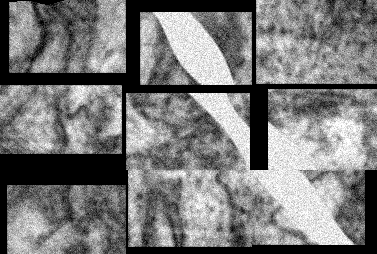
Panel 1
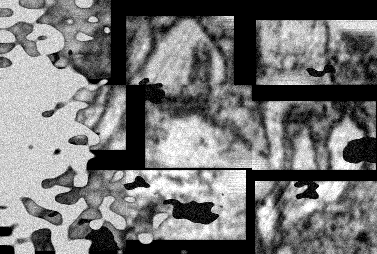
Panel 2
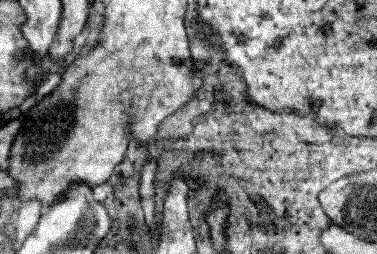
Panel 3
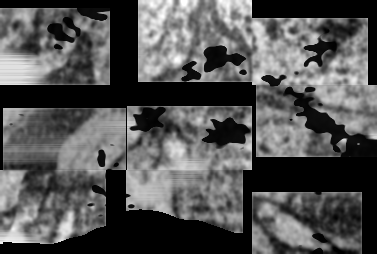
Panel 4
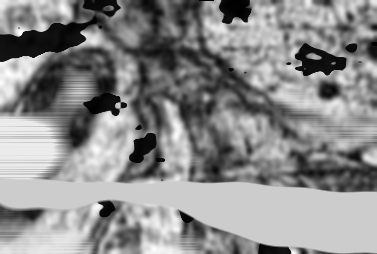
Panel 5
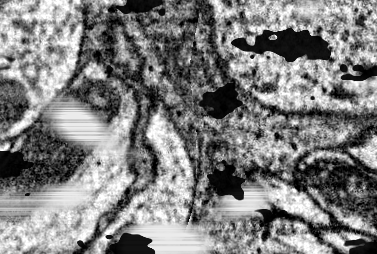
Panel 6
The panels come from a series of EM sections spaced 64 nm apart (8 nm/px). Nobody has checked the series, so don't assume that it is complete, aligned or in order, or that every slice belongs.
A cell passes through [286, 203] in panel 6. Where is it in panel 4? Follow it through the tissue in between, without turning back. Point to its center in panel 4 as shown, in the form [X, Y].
[287, 229]

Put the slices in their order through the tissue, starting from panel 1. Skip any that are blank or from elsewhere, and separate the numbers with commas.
1, 2, 3, 4, 5, 6

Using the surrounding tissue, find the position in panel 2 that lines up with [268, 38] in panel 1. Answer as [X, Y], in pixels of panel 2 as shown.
[154, 186]

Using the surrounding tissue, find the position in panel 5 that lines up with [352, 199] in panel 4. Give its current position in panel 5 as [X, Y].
[376, 183]

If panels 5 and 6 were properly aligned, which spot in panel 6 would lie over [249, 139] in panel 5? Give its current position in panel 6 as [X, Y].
[260, 142]

